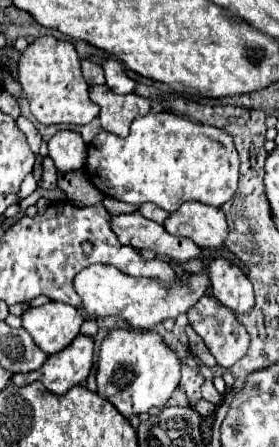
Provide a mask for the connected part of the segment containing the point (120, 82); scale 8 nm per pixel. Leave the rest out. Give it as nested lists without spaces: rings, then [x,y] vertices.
[[[105,60],[103,64],[105,70],[105,78],[107,78],[107,86],[115,92],[115,94],[131,94],[135,92],[135,80],[131,80],[123,66],[117,60]]]

